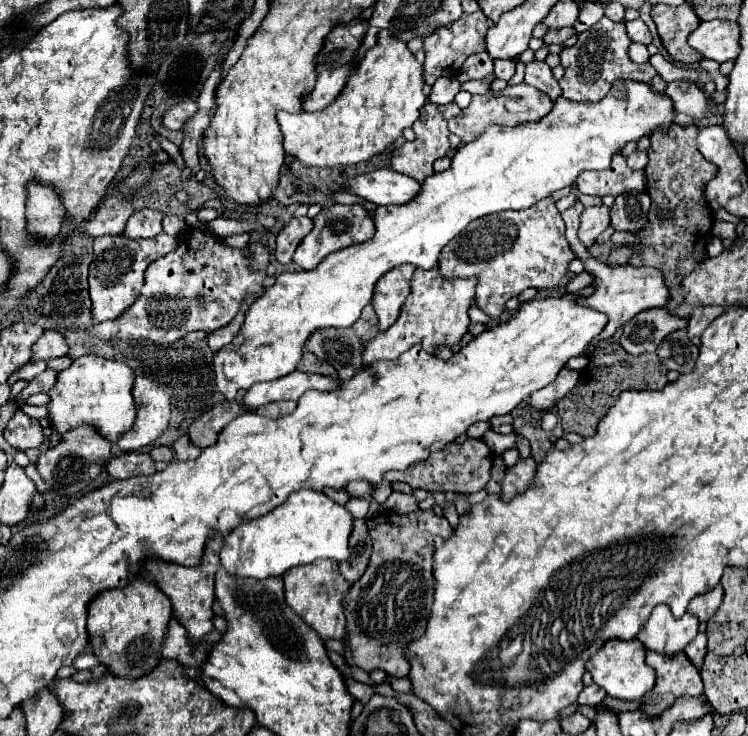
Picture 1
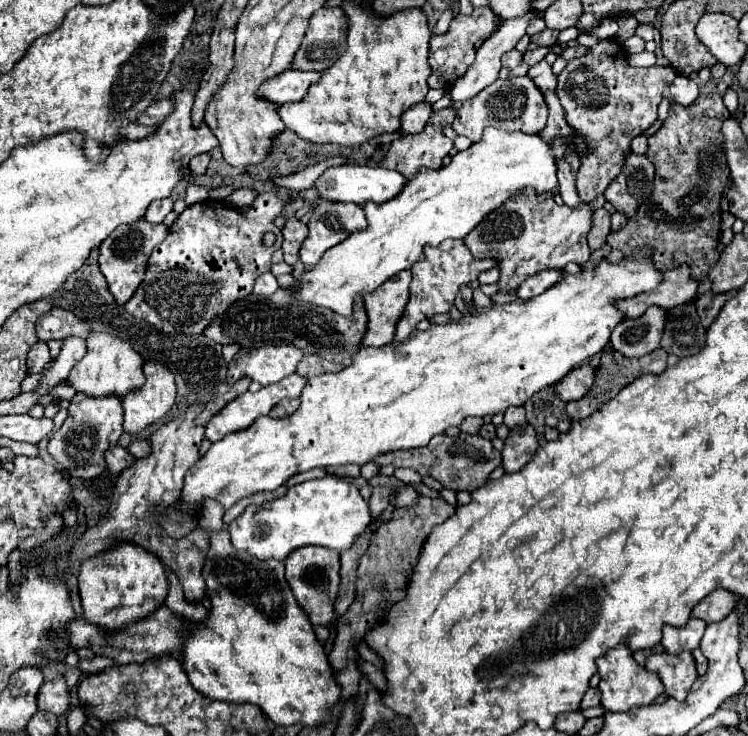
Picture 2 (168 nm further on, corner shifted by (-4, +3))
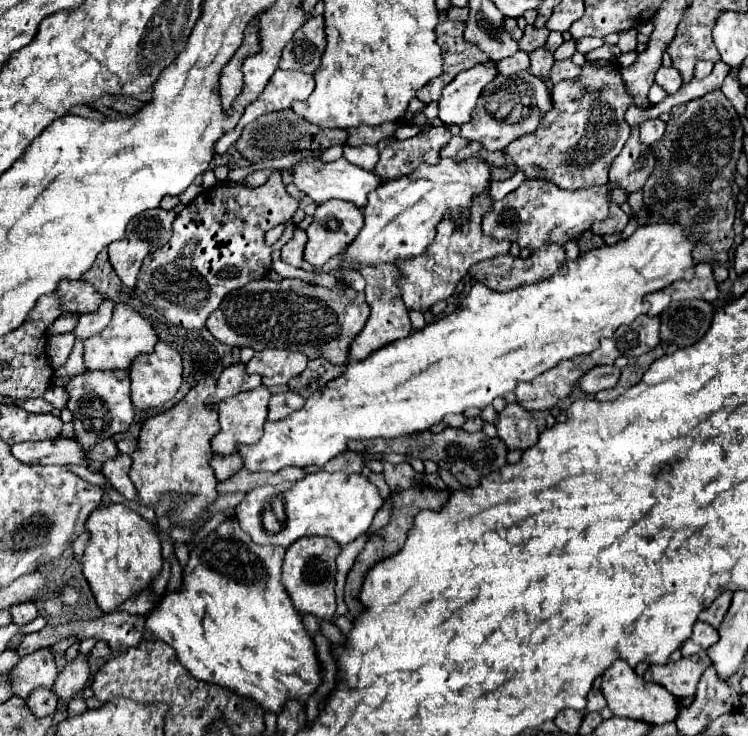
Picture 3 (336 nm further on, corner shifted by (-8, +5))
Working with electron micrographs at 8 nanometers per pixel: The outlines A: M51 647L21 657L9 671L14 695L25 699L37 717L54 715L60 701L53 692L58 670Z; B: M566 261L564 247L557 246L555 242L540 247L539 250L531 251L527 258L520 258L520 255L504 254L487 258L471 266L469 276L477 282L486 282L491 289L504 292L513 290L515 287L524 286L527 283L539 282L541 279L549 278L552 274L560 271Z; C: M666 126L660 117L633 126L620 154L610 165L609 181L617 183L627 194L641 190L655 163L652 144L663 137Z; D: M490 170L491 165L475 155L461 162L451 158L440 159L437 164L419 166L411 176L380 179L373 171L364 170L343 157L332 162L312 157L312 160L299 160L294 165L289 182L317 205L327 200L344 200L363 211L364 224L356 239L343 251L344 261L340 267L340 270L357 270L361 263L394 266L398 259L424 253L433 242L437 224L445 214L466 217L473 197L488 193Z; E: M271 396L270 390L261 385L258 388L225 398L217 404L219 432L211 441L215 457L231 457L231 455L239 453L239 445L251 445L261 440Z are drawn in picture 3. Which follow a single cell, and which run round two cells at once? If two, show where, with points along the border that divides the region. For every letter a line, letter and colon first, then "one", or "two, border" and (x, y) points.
A: two, border (50, 687), (39, 685), (24, 698)
B: one
C: two, border (639, 126), (638, 138), (650, 147)
D: two, border (382, 179), (366, 197), (363, 210)
E: one

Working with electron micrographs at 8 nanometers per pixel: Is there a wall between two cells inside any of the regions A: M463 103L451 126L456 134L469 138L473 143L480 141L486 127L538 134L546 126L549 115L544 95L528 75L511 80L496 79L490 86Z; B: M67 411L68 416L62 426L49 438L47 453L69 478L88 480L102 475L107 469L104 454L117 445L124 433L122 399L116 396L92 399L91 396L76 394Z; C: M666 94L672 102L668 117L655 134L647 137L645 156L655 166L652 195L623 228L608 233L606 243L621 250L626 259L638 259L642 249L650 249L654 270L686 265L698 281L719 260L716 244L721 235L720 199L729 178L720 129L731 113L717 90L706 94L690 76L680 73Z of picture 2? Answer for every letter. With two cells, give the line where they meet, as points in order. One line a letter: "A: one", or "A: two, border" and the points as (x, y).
A: one
B: one
C: two, border (702, 91), (692, 103), (686, 106), (672, 102)

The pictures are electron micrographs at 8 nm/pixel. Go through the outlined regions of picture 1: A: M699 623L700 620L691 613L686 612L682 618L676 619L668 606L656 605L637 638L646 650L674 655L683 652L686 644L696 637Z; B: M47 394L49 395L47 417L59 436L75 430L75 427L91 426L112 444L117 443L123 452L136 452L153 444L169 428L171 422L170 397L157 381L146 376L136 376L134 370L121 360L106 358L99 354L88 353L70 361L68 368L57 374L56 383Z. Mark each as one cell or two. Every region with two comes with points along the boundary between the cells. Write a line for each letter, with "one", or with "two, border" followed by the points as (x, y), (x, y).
A: one
B: two, border (136, 376), (131, 389), (136, 411), (135, 419), (117, 442)

